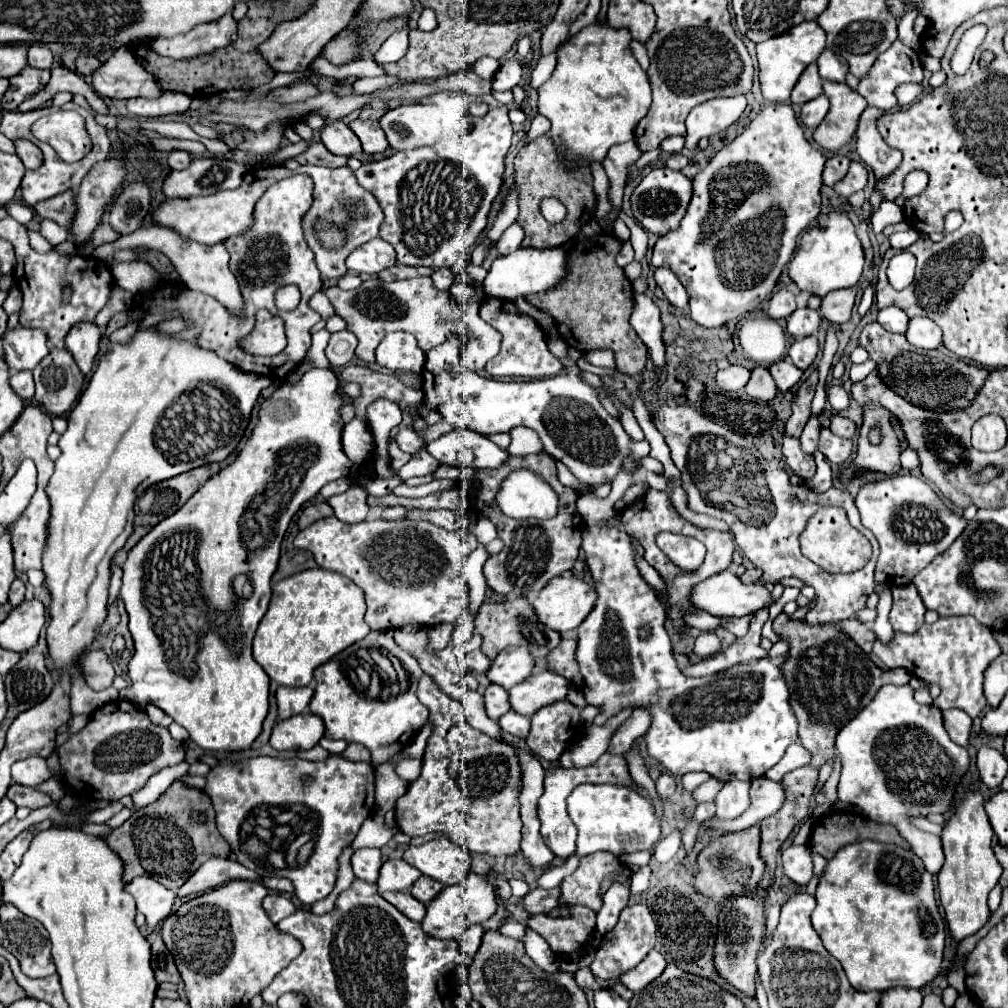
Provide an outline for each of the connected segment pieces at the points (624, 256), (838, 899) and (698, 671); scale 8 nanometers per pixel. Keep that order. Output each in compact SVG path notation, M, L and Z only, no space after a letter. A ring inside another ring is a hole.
M626 241L622 245L621 252L616 257L616 263L621 268L624 268L627 264L634 260L634 250L629 241Z
M862 840L842 846L826 864L816 886L812 926L824 942L824 948L842 964L850 984L860 992L882 992L894 986L922 988L940 974L946 932L934 900L932 874L914 852L898 844Z
M768 610L756 612L750 620L748 634L744 638L736 640L732 646L728 646L726 650L722 650L720 654L716 654L712 658L706 658L706 660L700 660L698 664L686 666L682 672L686 676L712 676L716 672L728 670L738 664L748 664L752 660L768 658L768 652L764 648L760 648L760 630L766 620L768 620Z

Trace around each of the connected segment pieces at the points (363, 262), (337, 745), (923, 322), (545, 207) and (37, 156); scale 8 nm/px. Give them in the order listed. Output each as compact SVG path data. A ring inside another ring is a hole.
M372 238L370 242L358 246L346 258L348 270L352 270L356 274L366 274L366 276L374 276L380 270L386 270L394 264L396 264L394 248L388 242L384 242L382 238Z
M322 738L322 740L320 740L320 746L322 746L322 748L326 748L330 754L340 754L340 752L344 752L346 742L344 742L344 740L330 740L330 738Z
M914 316L908 322L908 332L906 338L910 344L914 344L916 348L938 348L942 346L942 334L940 328L926 316Z
M546 198L546 200L542 200L540 208L542 208L542 216L544 216L548 222L552 222L552 224L554 224L554 222L562 222L564 216L566 216L564 204L562 204L560 200L556 200L556 198Z
M20 138L20 140L14 140L14 146L16 146L16 154L22 158L26 168L36 170L42 164L42 150L34 142Z

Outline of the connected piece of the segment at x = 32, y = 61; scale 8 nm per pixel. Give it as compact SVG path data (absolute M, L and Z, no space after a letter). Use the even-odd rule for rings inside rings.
M30 46L30 50L28 50L28 64L32 68L38 68L38 70L46 68L48 70L48 68L52 68L52 62L54 62L52 52L46 46Z

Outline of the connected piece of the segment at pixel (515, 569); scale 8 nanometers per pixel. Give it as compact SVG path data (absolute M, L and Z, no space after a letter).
M546 452L540 454L530 454L530 456L510 456L510 464L504 464L502 468L496 470L478 470L478 480L484 490L484 500L488 502L488 518L496 524L498 536L504 540L504 548L498 556L492 556L484 564L484 576L486 576L486 586L500 596L528 596L528 594L538 594L552 578L560 576L566 570L572 570L580 544L582 544L582 522L580 514L574 508L576 494L574 490L564 486L564 506L558 510L558 514L550 520L510 520L508 516L502 514L502 510L496 504L496 494L500 490L500 480L498 476L506 476L512 470L518 468L528 468L534 471L539 477L551 484L552 488L558 488L558 478L556 478L556 466L554 458Z

